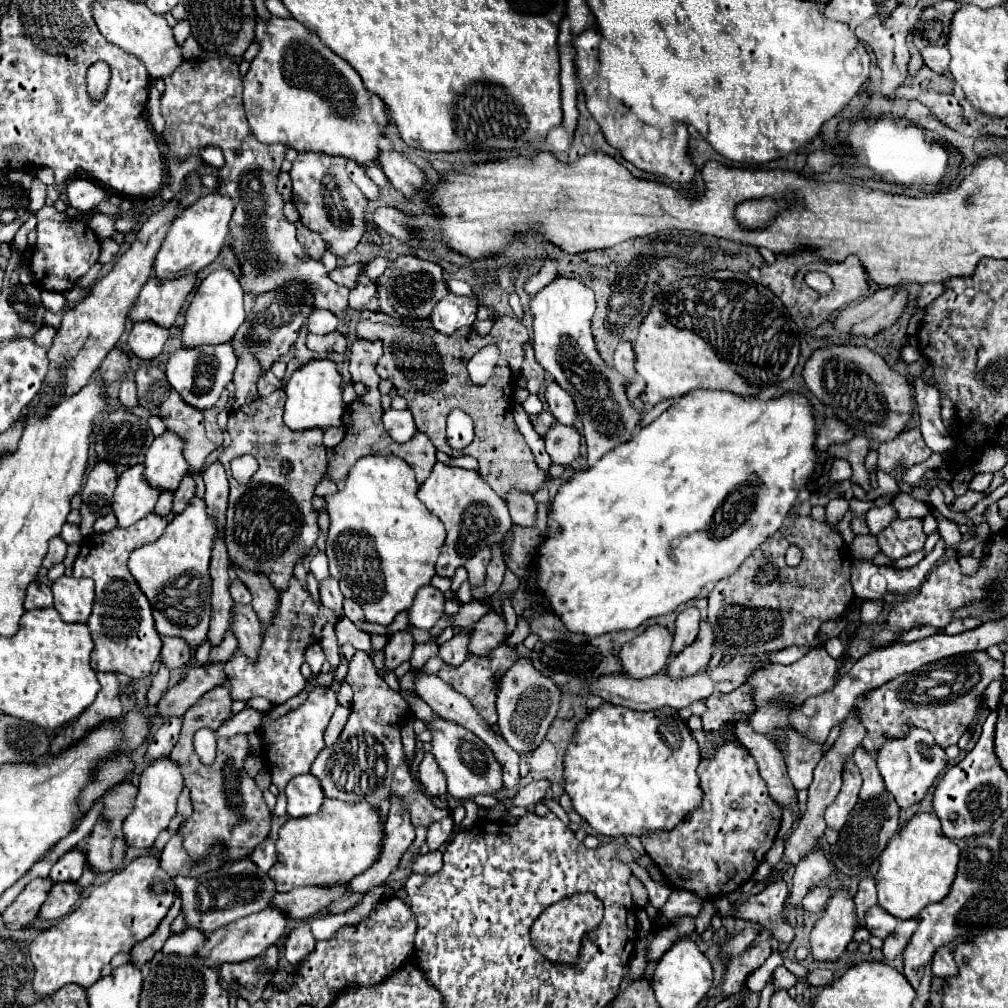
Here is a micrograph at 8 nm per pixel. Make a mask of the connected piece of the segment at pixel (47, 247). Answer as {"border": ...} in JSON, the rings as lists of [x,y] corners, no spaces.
{"border":[[[41,220],[37,224],[37,234],[39,236],[31,256],[31,272],[39,288],[65,292],[73,288],[75,282],[99,260],[99,240],[83,220]]]}

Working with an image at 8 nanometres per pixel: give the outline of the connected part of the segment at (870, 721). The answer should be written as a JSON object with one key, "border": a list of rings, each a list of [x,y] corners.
{"border":[[[967,652],[925,664],[919,670],[897,676],[895,680],[869,692],[855,704],[855,710],[859,710],[857,718],[867,730],[863,740],[865,750],[873,752],[883,746],[883,740],[907,736],[907,726],[929,730],[941,748],[957,744],[975,720],[987,684],[997,680],[1001,672],[1003,664],[993,660],[987,652]]]}

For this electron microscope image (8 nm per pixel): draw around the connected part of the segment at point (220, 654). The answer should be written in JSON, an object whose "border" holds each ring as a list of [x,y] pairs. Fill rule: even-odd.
{"border":[[[229,630],[229,632],[225,634],[225,640],[211,650],[211,654],[209,654],[209,664],[217,664],[217,662],[229,660],[235,648],[237,648],[237,638],[235,638],[235,634]]]}

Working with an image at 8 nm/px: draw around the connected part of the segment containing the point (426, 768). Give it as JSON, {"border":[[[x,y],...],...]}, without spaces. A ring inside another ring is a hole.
{"border":[[[425,754],[419,766],[419,782],[431,796],[441,796],[447,792],[447,778],[431,754]]]}

